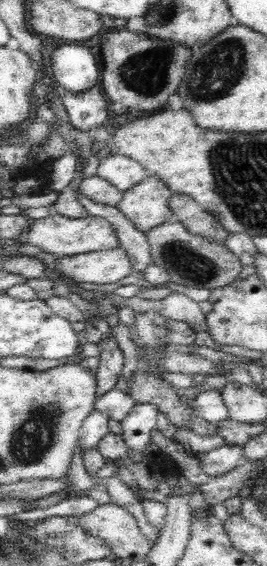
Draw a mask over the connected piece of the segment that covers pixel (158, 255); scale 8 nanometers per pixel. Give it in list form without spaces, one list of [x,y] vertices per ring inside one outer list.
[[[177,219],[150,229],[146,236],[151,248],[151,263],[167,270],[173,283],[212,290],[229,285],[243,271],[241,260],[225,243],[189,233]]]

